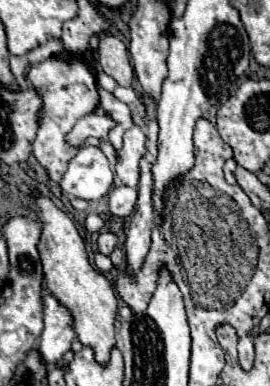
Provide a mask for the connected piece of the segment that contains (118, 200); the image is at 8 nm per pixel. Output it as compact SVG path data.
M116 185L108 195L108 209L116 217L128 217L134 213L138 191L126 185Z

